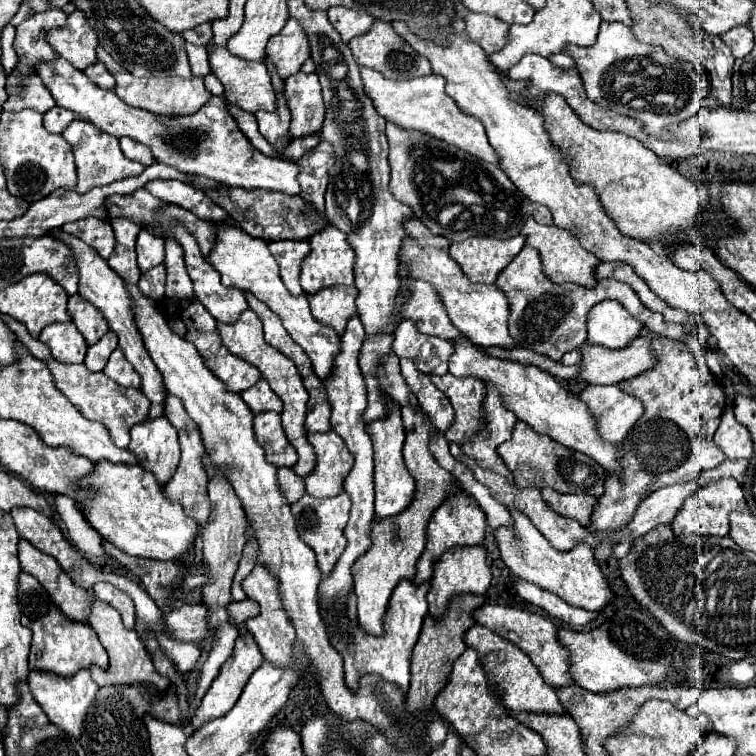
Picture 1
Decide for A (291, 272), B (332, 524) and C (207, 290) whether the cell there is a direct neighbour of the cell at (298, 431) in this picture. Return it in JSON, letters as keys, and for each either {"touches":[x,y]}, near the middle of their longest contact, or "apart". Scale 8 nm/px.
{"A":"apart","B":"apart","C":{"touches":[237,319]}}

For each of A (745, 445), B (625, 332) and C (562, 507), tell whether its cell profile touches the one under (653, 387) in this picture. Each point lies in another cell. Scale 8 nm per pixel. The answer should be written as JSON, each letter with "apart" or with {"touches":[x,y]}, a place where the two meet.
{"A":{"touches":[715,431]},"B":"apart","C":{"touches":[592,514]}}

